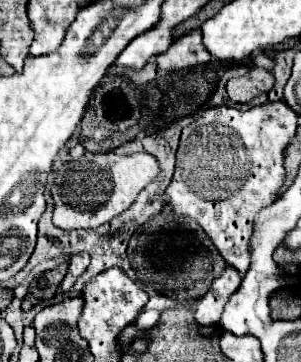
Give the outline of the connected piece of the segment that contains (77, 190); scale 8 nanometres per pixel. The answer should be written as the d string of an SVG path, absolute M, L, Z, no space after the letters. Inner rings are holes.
M86 153L82 159L72 159L66 163L64 173L56 173L52 187L56 203L54 225L60 229L96 229L126 211L158 173L160 165L152 153L134 153L128 157L116 153Z

